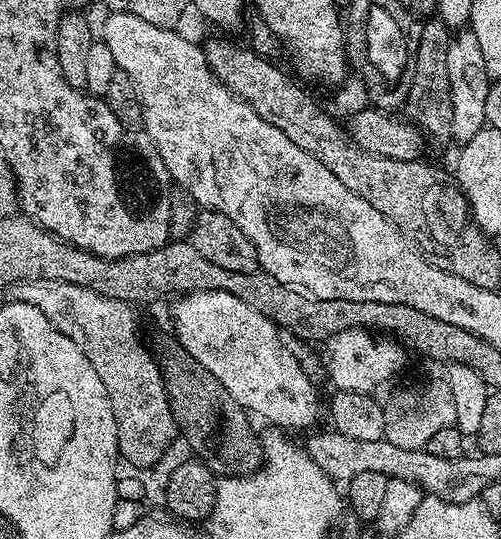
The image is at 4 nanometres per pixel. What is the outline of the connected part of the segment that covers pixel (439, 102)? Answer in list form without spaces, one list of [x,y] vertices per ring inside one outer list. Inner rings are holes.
[[[425,20],[428,21],[420,24],[418,54],[414,58],[414,78],[410,82],[408,98],[402,108],[403,111],[408,111],[407,119],[418,127],[429,141],[437,140],[438,143],[444,144],[450,140],[454,126],[454,102],[450,102],[450,73],[446,70],[446,54],[450,54],[453,33],[444,20]]]

